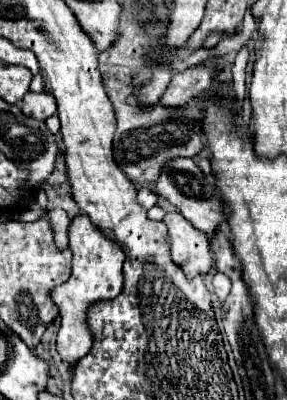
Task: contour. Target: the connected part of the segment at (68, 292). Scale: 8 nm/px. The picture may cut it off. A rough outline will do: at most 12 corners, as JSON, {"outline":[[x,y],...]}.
{"outline":[[87,215],[69,225],[71,277],[51,291],[57,353],[91,349],[85,313],[123,287],[123,249]]}

